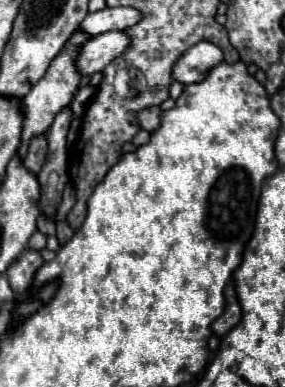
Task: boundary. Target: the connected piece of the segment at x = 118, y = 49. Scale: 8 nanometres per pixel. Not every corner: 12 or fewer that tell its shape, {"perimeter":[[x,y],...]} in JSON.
{"perimeter":[[126,32],[90,38],[78,56],[80,74],[102,72],[126,52]]}

